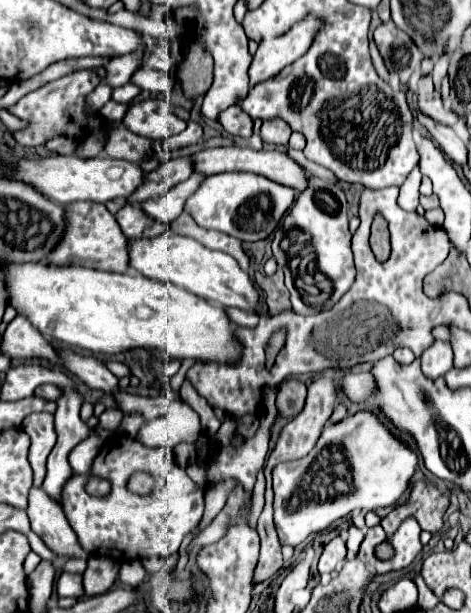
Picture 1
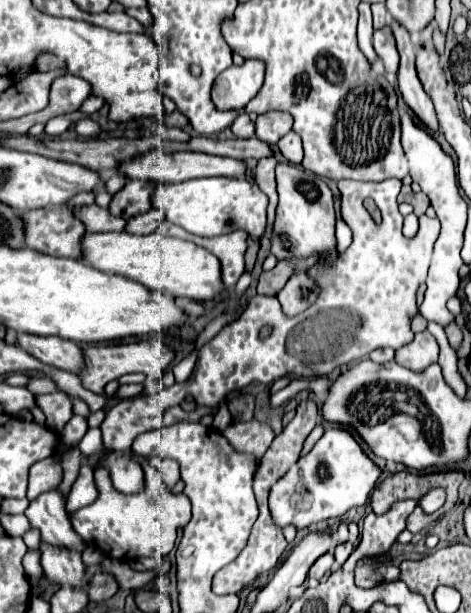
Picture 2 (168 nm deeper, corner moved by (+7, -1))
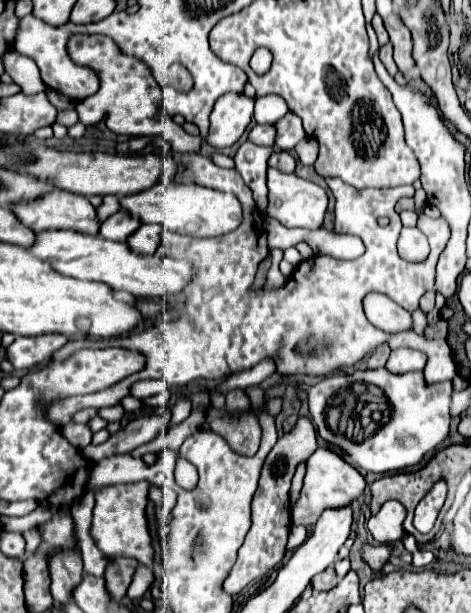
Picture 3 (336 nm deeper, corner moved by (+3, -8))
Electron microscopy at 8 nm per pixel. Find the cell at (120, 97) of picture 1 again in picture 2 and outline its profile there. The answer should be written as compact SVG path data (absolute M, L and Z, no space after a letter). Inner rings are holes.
M90 95L84 103L82 103L82 107L80 107L80 111L84 111L84 113L94 113L94 111L98 111L98 109L102 109L102 105L104 105L104 99L102 97L94 97L94 95Z

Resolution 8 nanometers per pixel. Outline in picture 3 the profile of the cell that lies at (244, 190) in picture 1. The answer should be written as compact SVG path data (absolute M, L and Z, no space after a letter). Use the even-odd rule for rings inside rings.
M156 184L144 192L122 196L120 208L130 216L138 218L142 224L160 224L166 230L198 238L210 238L232 232L242 222L242 206L234 194L202 188L196 184Z

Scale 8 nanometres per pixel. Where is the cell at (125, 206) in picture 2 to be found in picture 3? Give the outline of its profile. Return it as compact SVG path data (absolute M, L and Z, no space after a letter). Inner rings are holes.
M116 212L110 216L102 226L100 226L100 236L106 240L116 240L116 242L126 242L130 234L134 234L140 228L140 222L136 218L128 218L128 214Z

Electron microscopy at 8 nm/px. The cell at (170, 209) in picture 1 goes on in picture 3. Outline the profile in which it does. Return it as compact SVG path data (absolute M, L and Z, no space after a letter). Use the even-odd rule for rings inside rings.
M140 226L130 238L128 238L128 246L130 250L134 250L136 254L156 254L158 244L160 244L160 234L162 234L162 226Z

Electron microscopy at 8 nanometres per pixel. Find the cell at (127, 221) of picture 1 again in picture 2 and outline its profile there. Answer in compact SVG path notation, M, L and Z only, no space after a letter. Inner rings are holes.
M98 205L92 207L82 207L76 211L80 215L82 223L88 225L90 233L102 233L102 231L124 231L126 219L112 215L108 209L102 209Z

